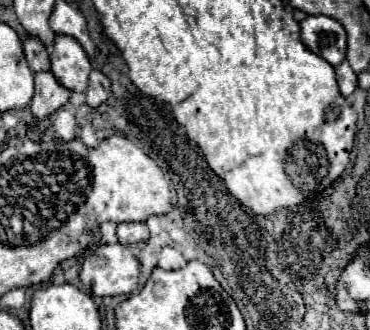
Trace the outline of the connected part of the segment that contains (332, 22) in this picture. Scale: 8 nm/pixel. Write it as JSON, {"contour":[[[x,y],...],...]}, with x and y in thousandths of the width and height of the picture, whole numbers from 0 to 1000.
{"contour":[[[830,48],[814,67],[814,121],[895,200],[916,200],[938,170],[938,97],[905,55]]]}

